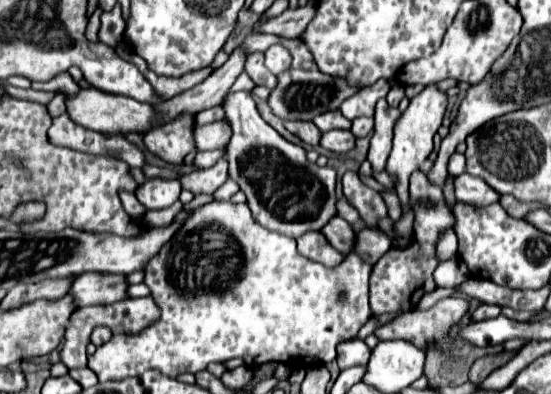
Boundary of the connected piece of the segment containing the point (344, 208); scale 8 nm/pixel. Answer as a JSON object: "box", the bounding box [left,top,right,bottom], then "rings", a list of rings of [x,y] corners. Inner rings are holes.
{"box":[336,196,366,230],"rings":[[[344,196],[336,202],[336,208],[338,208],[338,216],[342,216],[354,230],[362,230],[366,226],[364,220],[360,218],[360,214],[354,210],[354,206],[348,204],[348,200]]]}

